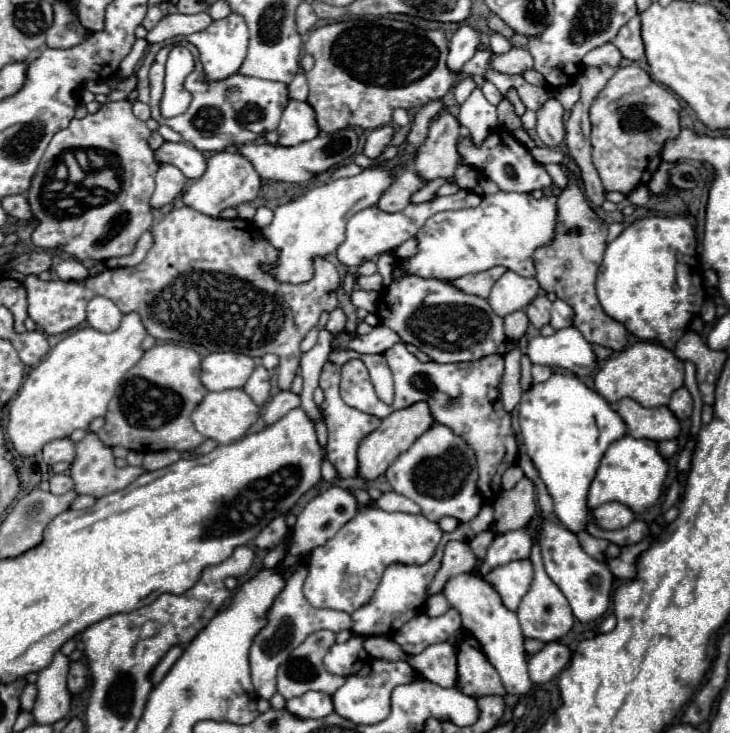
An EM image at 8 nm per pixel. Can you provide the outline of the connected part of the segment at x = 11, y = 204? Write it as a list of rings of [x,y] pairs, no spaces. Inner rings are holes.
[[[25,195],[3,197],[3,199],[1,199],[1,205],[3,205],[3,209],[5,209],[9,215],[13,215],[13,217],[19,219],[19,221],[29,221],[29,219],[33,219],[33,213],[31,213],[31,207],[29,207]]]

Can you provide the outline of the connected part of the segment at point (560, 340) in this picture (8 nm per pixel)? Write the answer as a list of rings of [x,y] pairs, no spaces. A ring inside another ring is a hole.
[[[575,327],[561,329],[551,337],[539,335],[531,339],[527,355],[533,365],[571,369],[579,377],[589,375],[597,365],[591,343],[587,343]]]

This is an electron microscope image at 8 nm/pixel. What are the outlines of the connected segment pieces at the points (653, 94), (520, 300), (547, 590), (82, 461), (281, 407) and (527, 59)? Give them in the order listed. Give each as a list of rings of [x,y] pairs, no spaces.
[[[627,65],[619,67],[619,71],[609,79],[605,89],[595,97],[589,109],[591,117],[591,145],[593,145],[593,165],[603,181],[605,191],[619,191],[623,195],[629,195],[637,185],[643,183],[643,175],[651,175],[651,165],[661,163],[661,149],[667,143],[667,139],[675,139],[681,131],[679,123],[679,111],[681,103],[679,99],[667,91],[665,87],[651,81],[651,77],[639,67],[639,65]]]
[[[505,271],[499,277],[487,297],[487,303],[499,317],[507,317],[513,311],[527,307],[539,293],[539,283],[535,279],[525,279],[515,271]]]
[[[533,545],[531,563],[533,563],[533,581],[531,581],[531,587],[529,587],[527,595],[521,599],[519,609],[517,609],[521,631],[523,631],[525,639],[537,639],[543,643],[557,641],[563,635],[567,635],[569,629],[573,627],[573,613],[571,613],[569,601],[563,597],[561,589],[547,577],[545,569],[543,569],[543,561],[541,561],[541,551],[537,545]]]
[[[89,431],[85,439],[77,443],[77,457],[71,463],[69,473],[75,481],[75,491],[79,495],[103,497],[107,493],[113,493],[115,489],[125,489],[127,485],[131,485],[131,481],[135,481],[135,477],[139,477],[139,473],[147,473],[147,471],[143,467],[125,467],[125,469],[115,467],[115,457],[111,453],[111,447],[103,445],[103,441],[99,441],[99,435]]]
[[[279,391],[275,397],[271,397],[271,401],[265,405],[265,415],[263,415],[263,419],[265,419],[265,425],[273,425],[275,421],[279,421],[283,415],[287,415],[291,409],[295,409],[295,407],[299,407],[299,403],[301,403],[301,399],[295,395],[295,393],[291,393],[291,391]]]
[[[511,49],[503,55],[495,55],[489,61],[489,67],[497,73],[505,73],[505,75],[519,75],[525,73],[527,69],[533,67],[533,59],[525,49]]]

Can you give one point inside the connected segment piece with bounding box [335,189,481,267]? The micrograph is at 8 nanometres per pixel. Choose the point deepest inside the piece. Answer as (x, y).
(370, 232)

